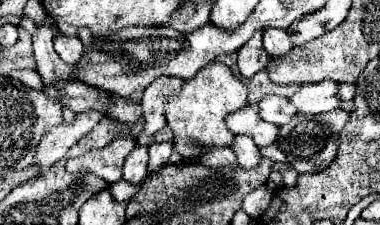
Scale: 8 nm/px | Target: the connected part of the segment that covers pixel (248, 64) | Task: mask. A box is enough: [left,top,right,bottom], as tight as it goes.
[237,30,267,78]

